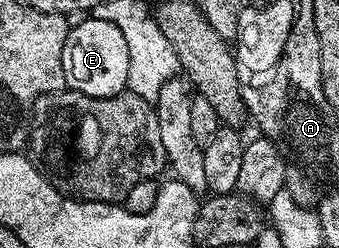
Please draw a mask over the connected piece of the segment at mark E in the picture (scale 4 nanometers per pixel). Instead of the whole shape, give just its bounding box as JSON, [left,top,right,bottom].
[63,17,129,99]

